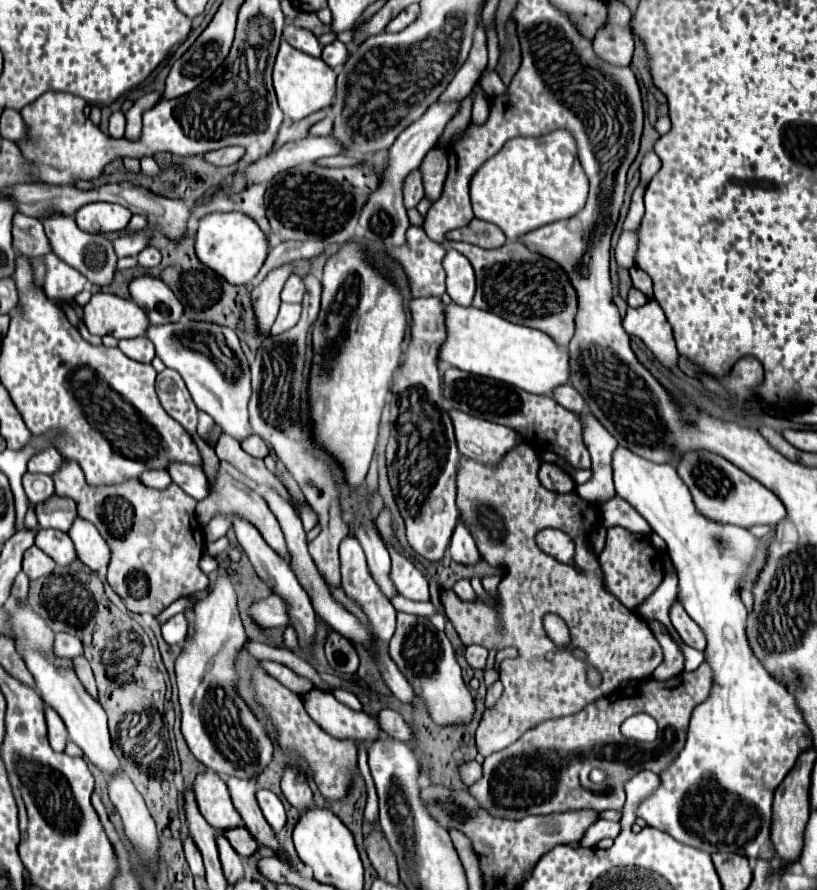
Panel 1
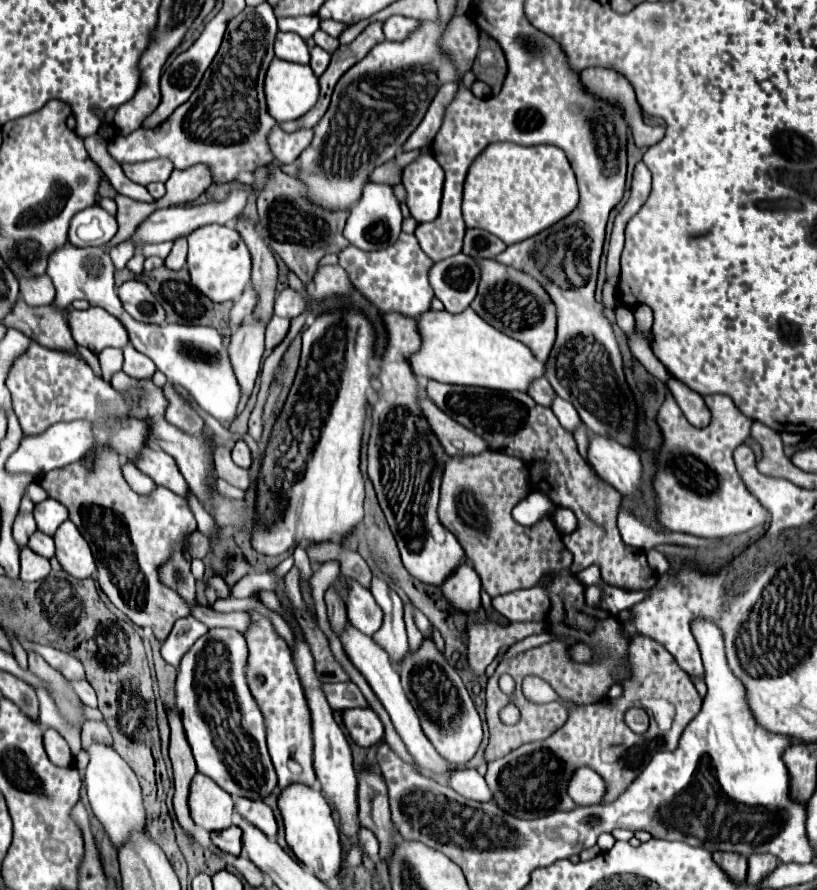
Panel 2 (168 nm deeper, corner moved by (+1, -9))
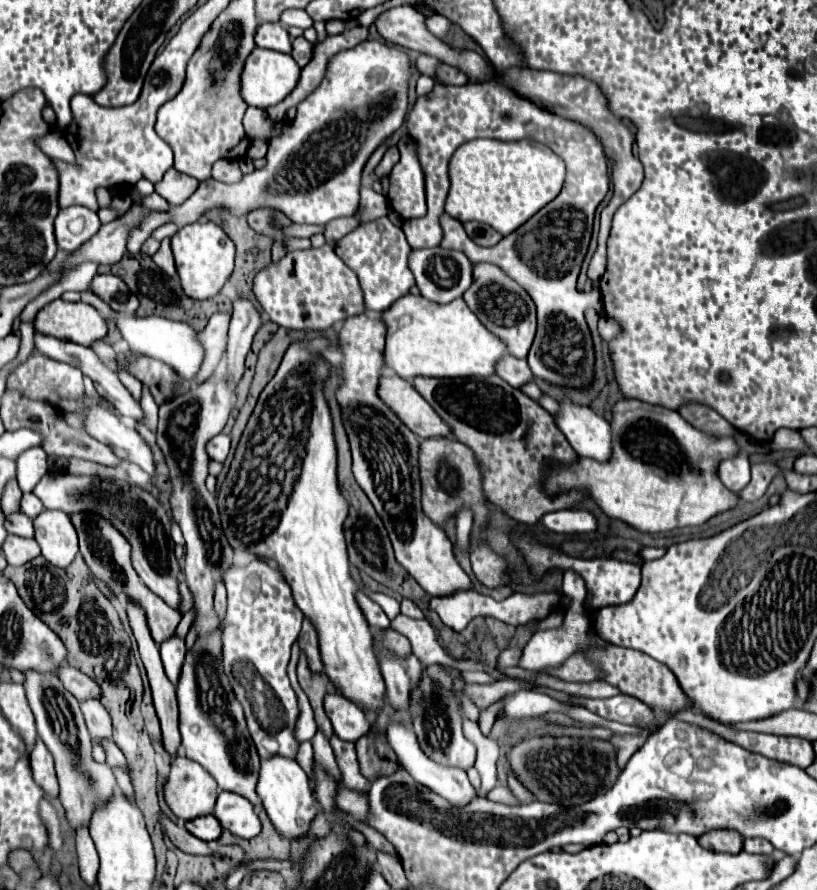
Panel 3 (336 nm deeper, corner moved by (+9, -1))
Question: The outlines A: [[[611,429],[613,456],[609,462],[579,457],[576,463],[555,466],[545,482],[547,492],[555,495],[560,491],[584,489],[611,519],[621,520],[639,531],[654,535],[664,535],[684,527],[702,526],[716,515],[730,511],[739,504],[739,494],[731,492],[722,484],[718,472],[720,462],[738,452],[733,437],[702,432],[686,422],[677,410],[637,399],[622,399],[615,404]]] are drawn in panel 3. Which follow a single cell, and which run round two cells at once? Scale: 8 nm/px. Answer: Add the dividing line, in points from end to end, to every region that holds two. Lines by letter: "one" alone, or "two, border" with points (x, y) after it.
A: one

